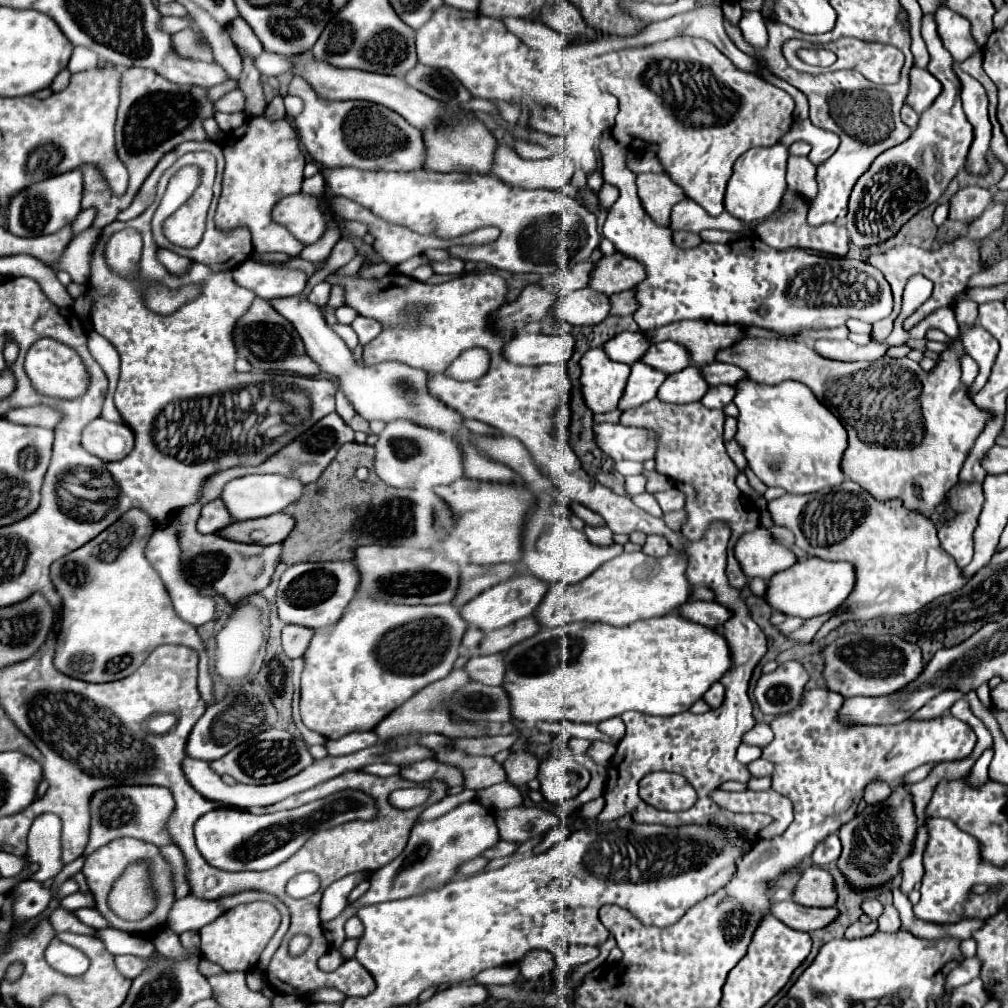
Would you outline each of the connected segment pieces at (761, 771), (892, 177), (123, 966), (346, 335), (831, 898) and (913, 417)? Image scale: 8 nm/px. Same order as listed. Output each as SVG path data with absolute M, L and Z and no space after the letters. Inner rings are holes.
M757 759L757 761L749 763L747 767L749 767L749 771L751 771L755 777L763 777L763 775L771 775L771 773L773 773L773 765L771 765L769 761L765 761L765 759Z
M923 17L921 35L931 57L927 71L939 79L943 90L935 103L921 113L919 125L913 129L911 137L877 155L873 165L857 179L849 197L847 231L851 241L859 247L881 243L893 237L919 209L935 203L949 181L965 165L969 147L973 143L973 127L963 113L960 100L961 83L953 73L954 59L943 47L933 17Z
M119 955L119 957L115 957L115 963L117 963L117 969L129 979L135 979L151 965L149 959L141 959L141 957L133 957L133 955Z
M337 323L337 325L333 325L333 331L347 343L347 347L349 349L355 349L357 347L357 335L355 335L355 331L349 327L349 325L341 325L341 323Z
M807 867L793 889L793 901L807 907L833 907L837 903L833 877L821 867Z
M745 337L737 347L719 351L717 361L737 365L747 371L749 379L765 385L787 379L807 385L849 433L849 447L841 463L845 477L861 483L875 499L901 497L905 507L921 509L929 517L937 499L957 483L959 471L989 417L975 407L967 395L967 385L961 383L959 357L963 353L961 341L953 343L949 351L941 353L937 369L925 373L909 357L893 359L885 355L877 361L847 363L821 357L805 341ZM923 383L939 383L939 387L923 387ZM893 397L925 397L925 425L919 405L913 405L913 401L905 405Z

